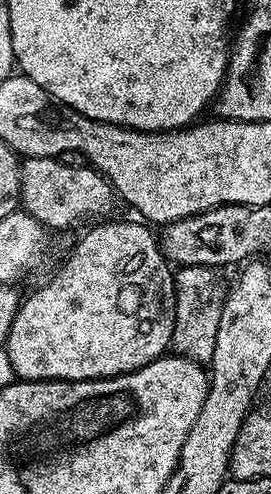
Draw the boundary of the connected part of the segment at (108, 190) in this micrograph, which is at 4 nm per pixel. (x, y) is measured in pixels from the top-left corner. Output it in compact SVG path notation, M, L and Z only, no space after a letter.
M35 157L34 159L25 159L21 164L21 202L20 206L35 221L39 221L47 229L53 227L73 227L76 223L81 223L84 219L93 219L89 221L101 221L106 218L105 215L113 207L115 192L109 184L109 180L99 171L94 171L92 167L72 167L67 165L61 158L52 159L51 157Z

